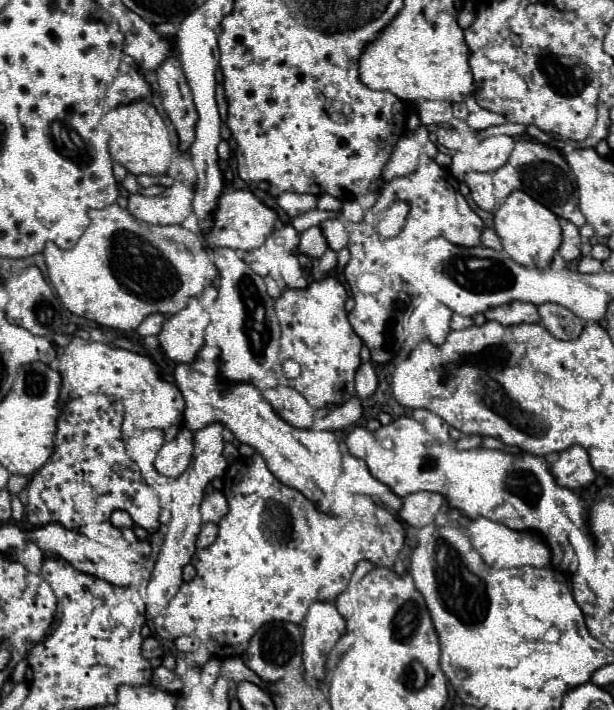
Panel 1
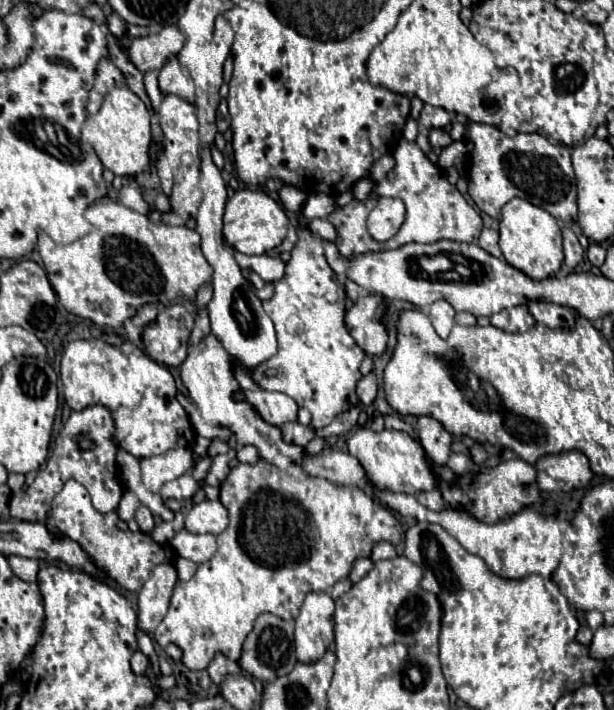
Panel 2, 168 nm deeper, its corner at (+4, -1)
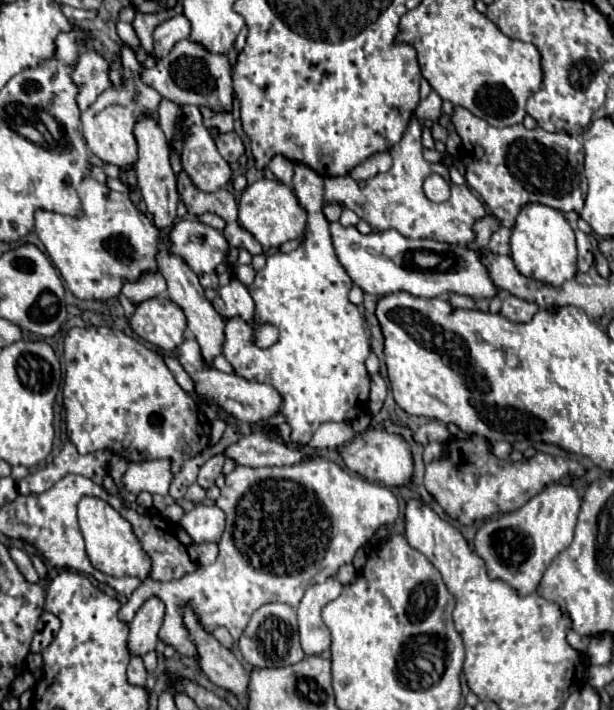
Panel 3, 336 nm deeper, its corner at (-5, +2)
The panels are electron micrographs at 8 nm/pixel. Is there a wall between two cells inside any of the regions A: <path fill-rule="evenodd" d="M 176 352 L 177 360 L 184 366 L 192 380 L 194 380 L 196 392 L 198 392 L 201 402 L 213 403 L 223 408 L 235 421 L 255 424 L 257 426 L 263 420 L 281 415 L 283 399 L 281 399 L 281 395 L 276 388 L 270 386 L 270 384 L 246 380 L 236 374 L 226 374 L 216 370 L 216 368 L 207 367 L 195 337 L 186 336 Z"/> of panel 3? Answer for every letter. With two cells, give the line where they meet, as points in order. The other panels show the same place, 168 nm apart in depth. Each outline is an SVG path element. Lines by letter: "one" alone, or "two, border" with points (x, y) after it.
A: one

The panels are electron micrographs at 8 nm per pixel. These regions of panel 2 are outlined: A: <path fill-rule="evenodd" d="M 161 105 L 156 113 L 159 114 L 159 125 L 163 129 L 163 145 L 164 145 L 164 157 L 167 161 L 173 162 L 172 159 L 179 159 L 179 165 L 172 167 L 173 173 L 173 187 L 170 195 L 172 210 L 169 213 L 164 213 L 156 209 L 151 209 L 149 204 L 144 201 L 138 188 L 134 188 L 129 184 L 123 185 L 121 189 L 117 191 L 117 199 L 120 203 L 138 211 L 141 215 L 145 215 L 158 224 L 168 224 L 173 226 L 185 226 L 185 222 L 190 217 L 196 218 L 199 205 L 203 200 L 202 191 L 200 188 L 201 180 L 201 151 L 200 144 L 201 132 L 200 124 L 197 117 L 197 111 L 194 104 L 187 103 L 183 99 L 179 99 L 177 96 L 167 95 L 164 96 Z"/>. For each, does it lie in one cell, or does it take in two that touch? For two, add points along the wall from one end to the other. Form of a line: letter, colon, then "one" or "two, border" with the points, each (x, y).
A: one

